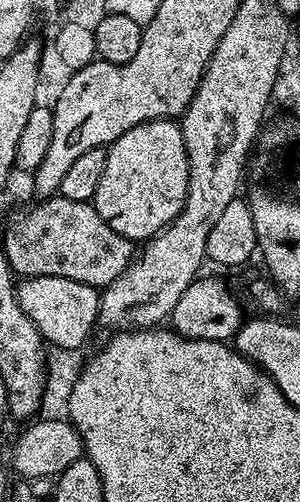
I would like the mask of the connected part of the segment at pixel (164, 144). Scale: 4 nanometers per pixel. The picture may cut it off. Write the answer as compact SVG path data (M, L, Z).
M175 120L147 121L138 127L130 127L126 135L107 146L104 162L106 171L102 171L102 179L98 179L98 191L91 202L96 206L98 215L102 215L102 219L106 219L106 223L110 223L110 227L114 227L118 235L130 239L133 243L147 243L182 211L188 194L188 160L186 143Z

